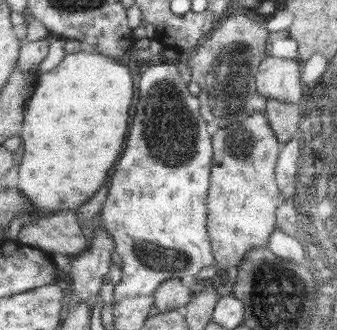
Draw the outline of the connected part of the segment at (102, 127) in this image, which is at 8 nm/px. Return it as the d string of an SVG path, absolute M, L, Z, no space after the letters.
M88 48L66 53L55 69L39 73L39 78L37 87L27 101L20 133L25 150L19 163L17 183L18 189L34 207L33 220L55 212L74 211L96 194L122 151L128 131L128 113L134 99L131 69L126 69L122 61Z

